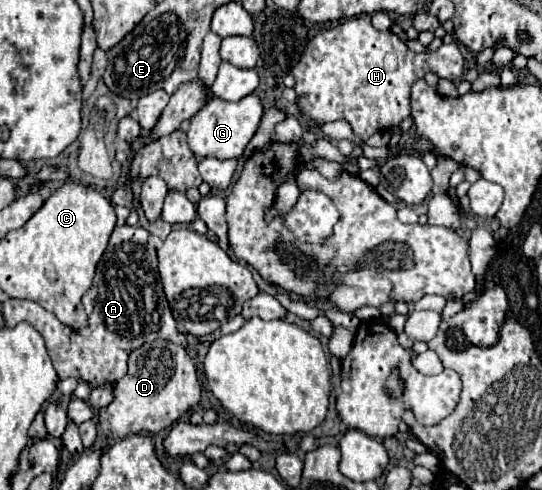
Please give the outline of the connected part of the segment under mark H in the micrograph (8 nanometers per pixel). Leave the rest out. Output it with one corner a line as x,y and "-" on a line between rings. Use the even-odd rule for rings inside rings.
358,16
346,20
330,30
318,32
306,46
304,56
300,62
290,70
296,80
296,94
298,94
298,108
302,114
312,118
316,124
332,122
332,120
348,120
354,132
360,138
370,138
376,132
396,128
404,118
410,116
410,86
416,80
422,80
426,72
436,72
440,78
448,78
452,82
462,78
464,72
464,56
456,42
442,44
434,52
428,54
414,54
406,48
406,44
394,32
380,32
372,26
370,16

